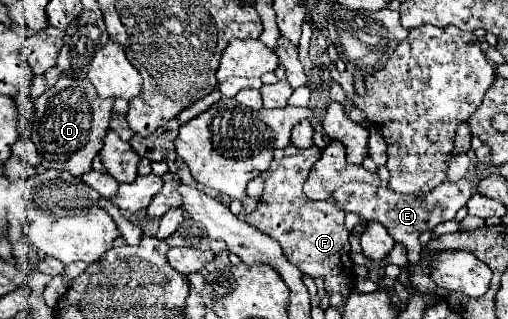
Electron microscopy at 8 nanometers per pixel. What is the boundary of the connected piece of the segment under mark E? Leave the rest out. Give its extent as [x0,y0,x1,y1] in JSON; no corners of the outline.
[334,178,474,266]

